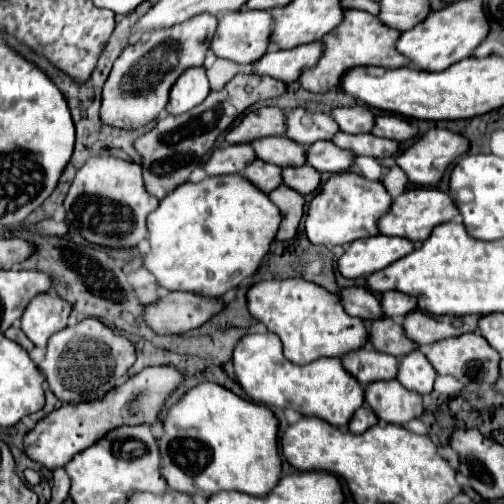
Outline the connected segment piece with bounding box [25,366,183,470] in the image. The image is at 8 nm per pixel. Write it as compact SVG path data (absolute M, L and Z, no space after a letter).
M155 366L145 368L137 376L131 376L121 386L107 392L103 398L79 404L63 404L59 410L53 410L45 418L41 418L35 428L25 436L25 454L33 462L55 470L63 468L75 454L83 452L89 444L95 444L109 428L117 428L121 424L151 424L159 418L159 410L163 408L167 396L179 386L183 374L173 366Z

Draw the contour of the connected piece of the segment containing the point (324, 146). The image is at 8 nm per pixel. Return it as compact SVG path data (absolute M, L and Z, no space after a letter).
M315 142L305 150L305 162L319 172L347 172L353 166L353 152L337 148L333 142Z

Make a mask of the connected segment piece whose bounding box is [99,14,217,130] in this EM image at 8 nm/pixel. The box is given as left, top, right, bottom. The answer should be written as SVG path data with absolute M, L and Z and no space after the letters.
M211 14L195 16L167 30L147 32L135 44L129 44L115 60L111 74L103 86L101 122L115 128L137 130L155 122L169 102L169 90L175 80L193 66L203 66L209 40L217 28L217 18Z

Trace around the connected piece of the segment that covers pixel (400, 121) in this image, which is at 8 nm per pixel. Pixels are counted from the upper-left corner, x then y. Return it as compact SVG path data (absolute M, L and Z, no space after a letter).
M383 114L375 118L375 124L371 128L371 134L381 136L381 138L391 138L397 142L405 142L417 134L415 128L409 126L409 122L401 116L395 114Z

